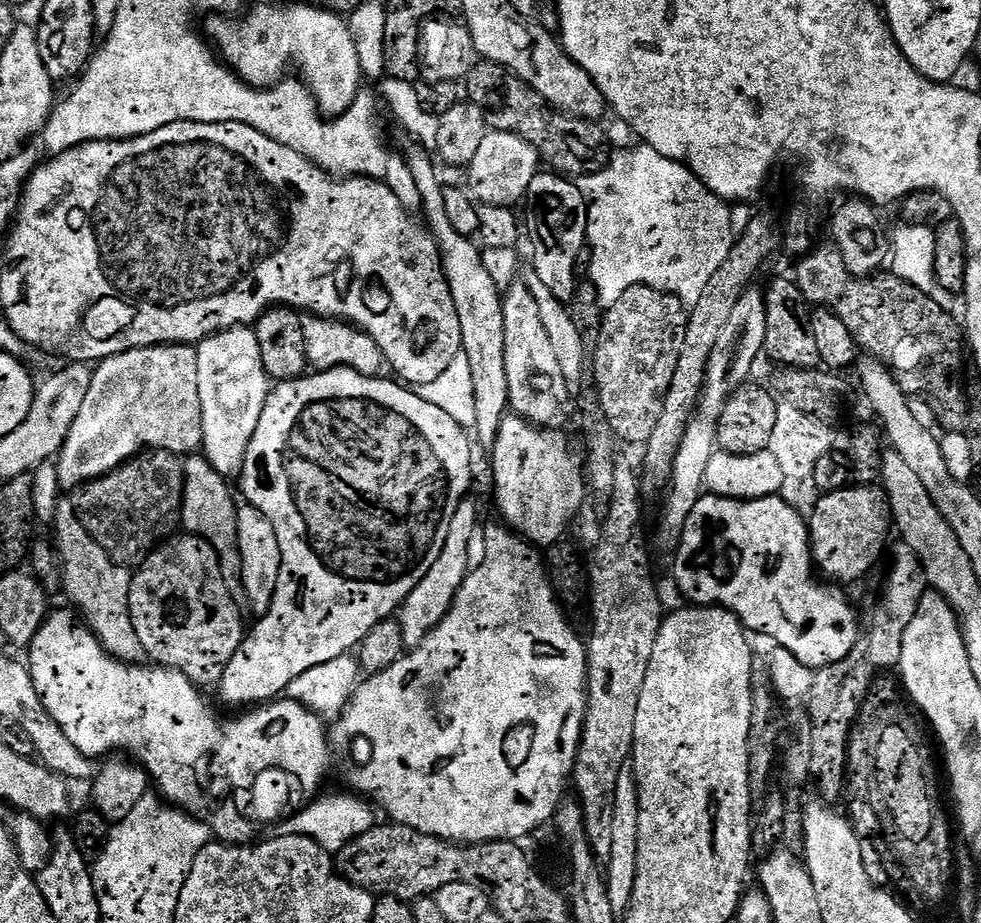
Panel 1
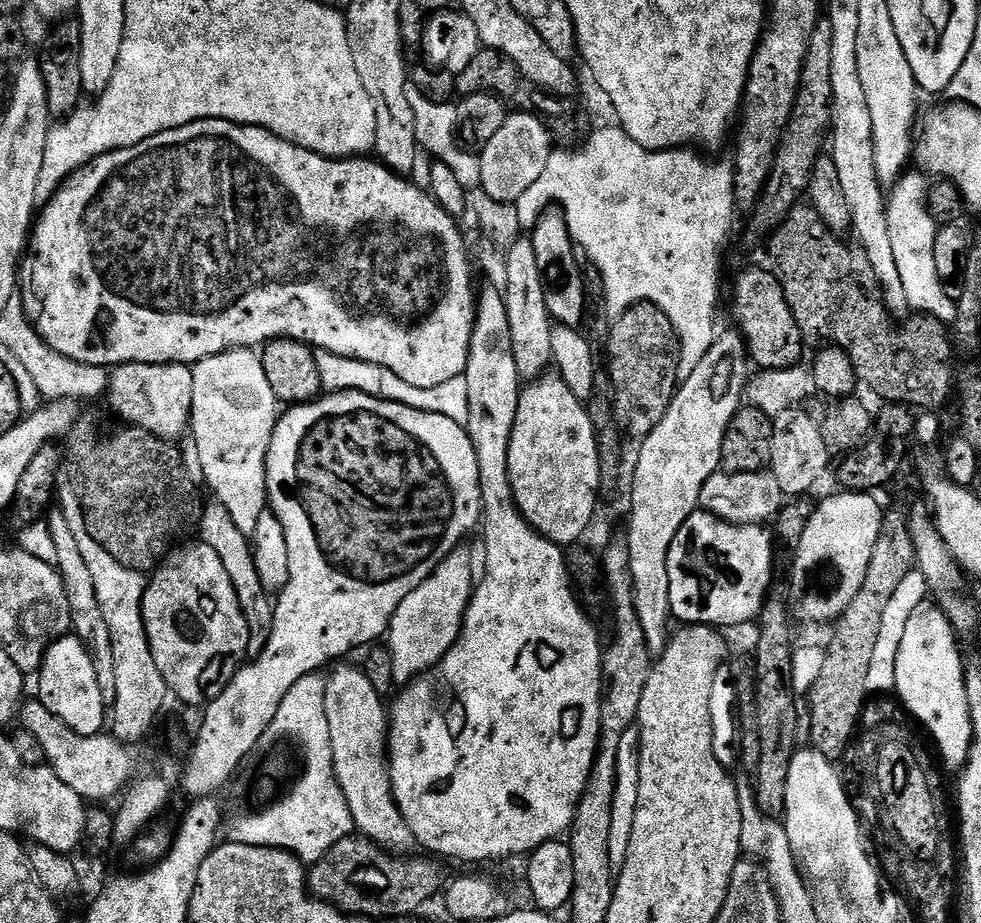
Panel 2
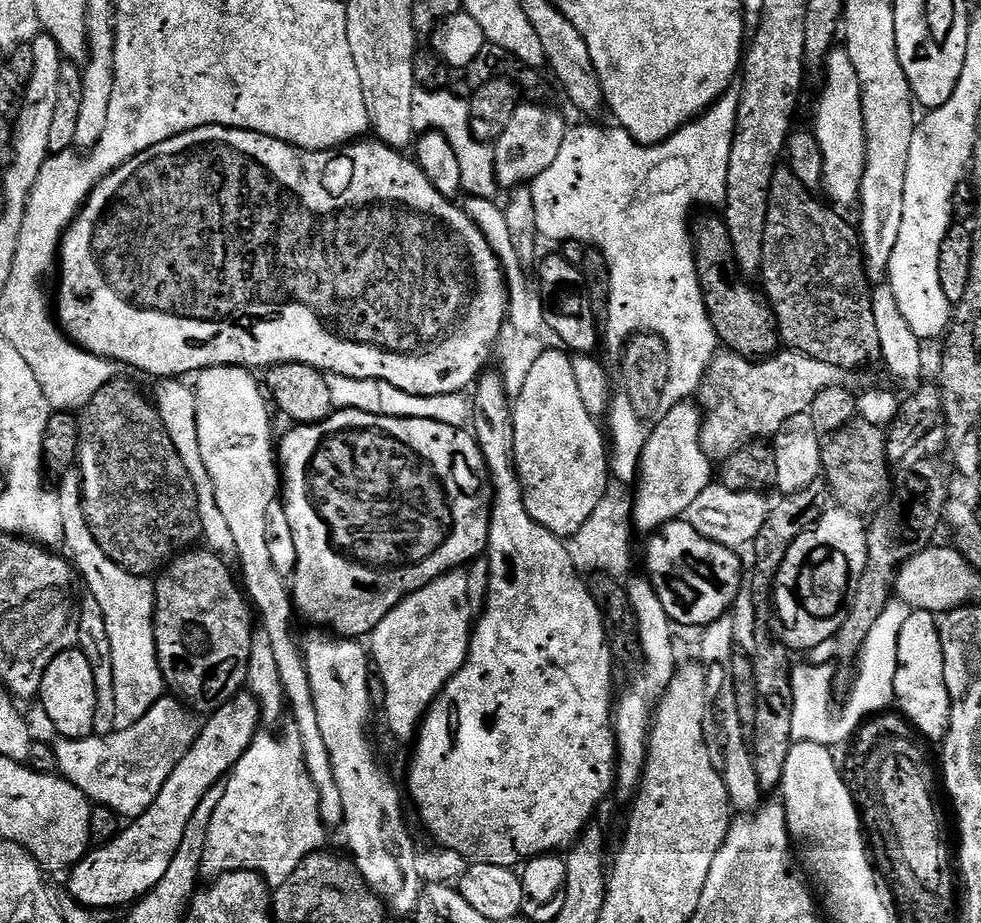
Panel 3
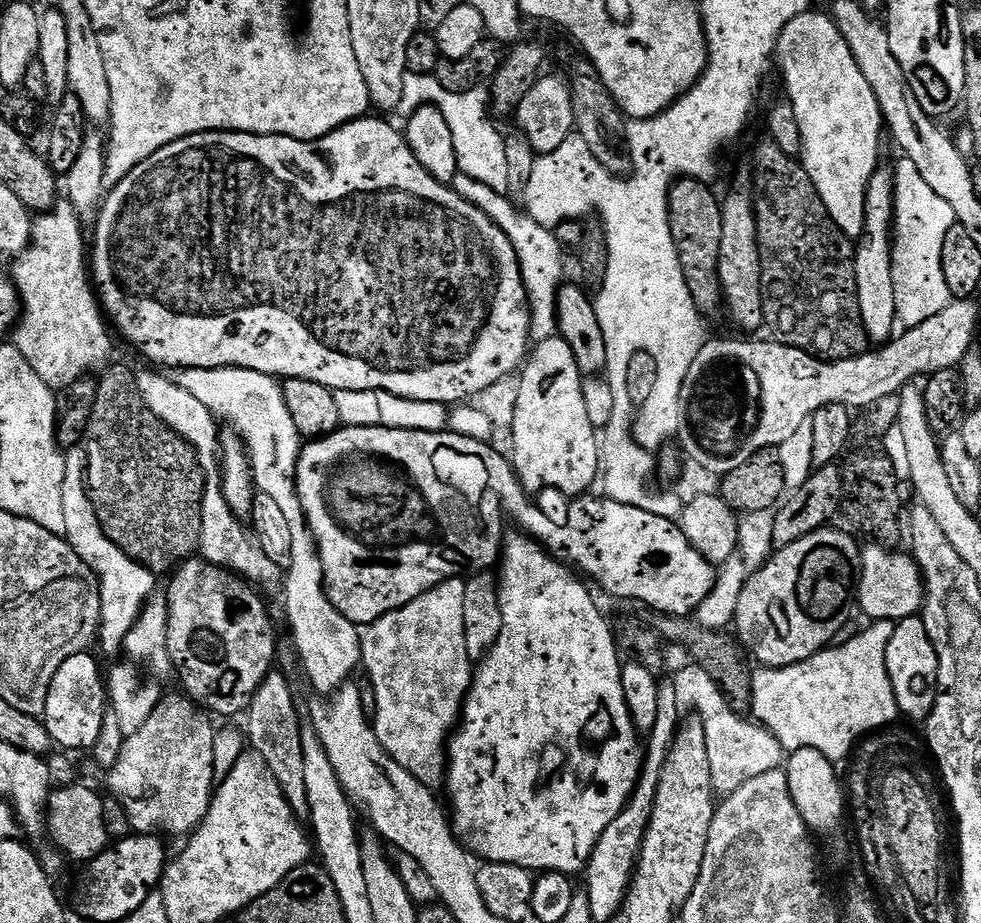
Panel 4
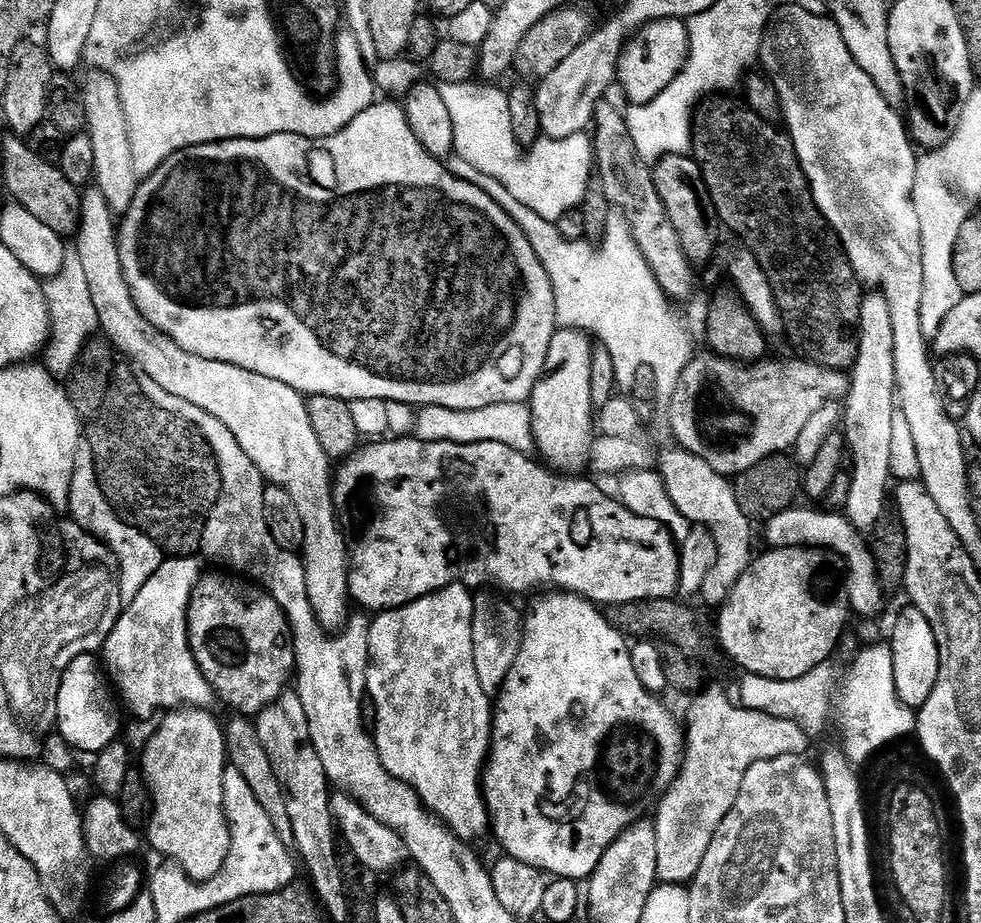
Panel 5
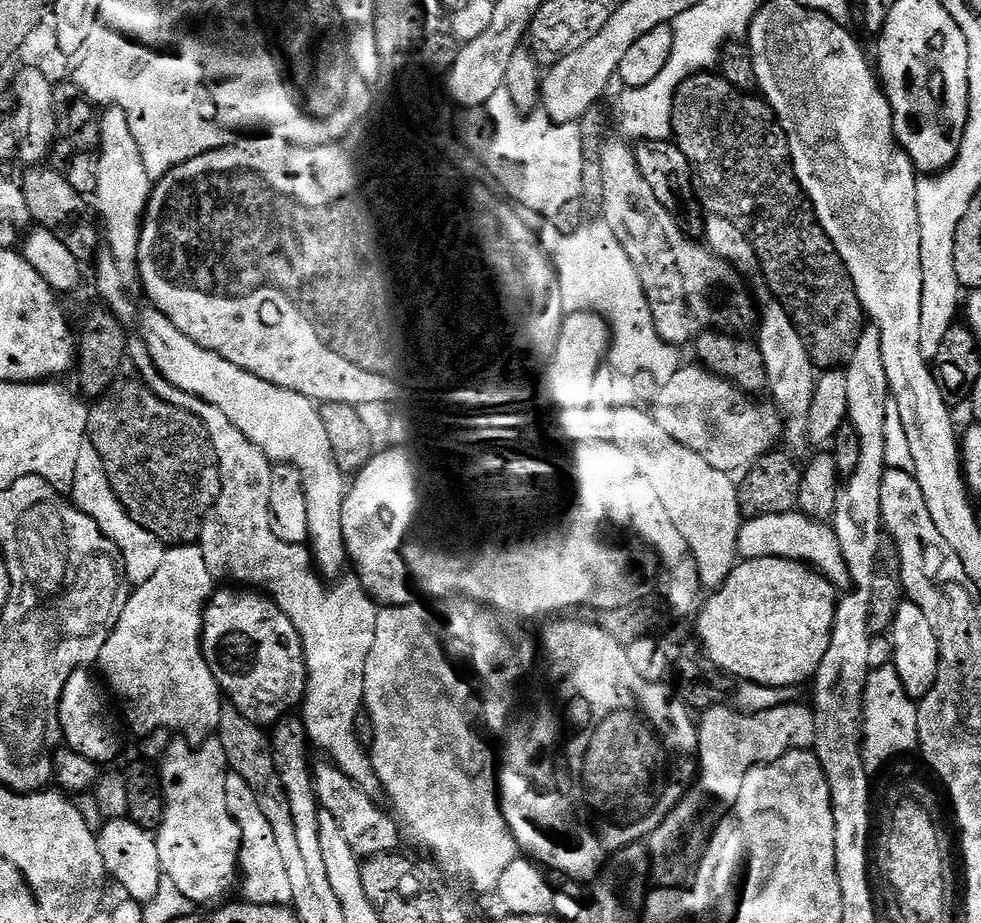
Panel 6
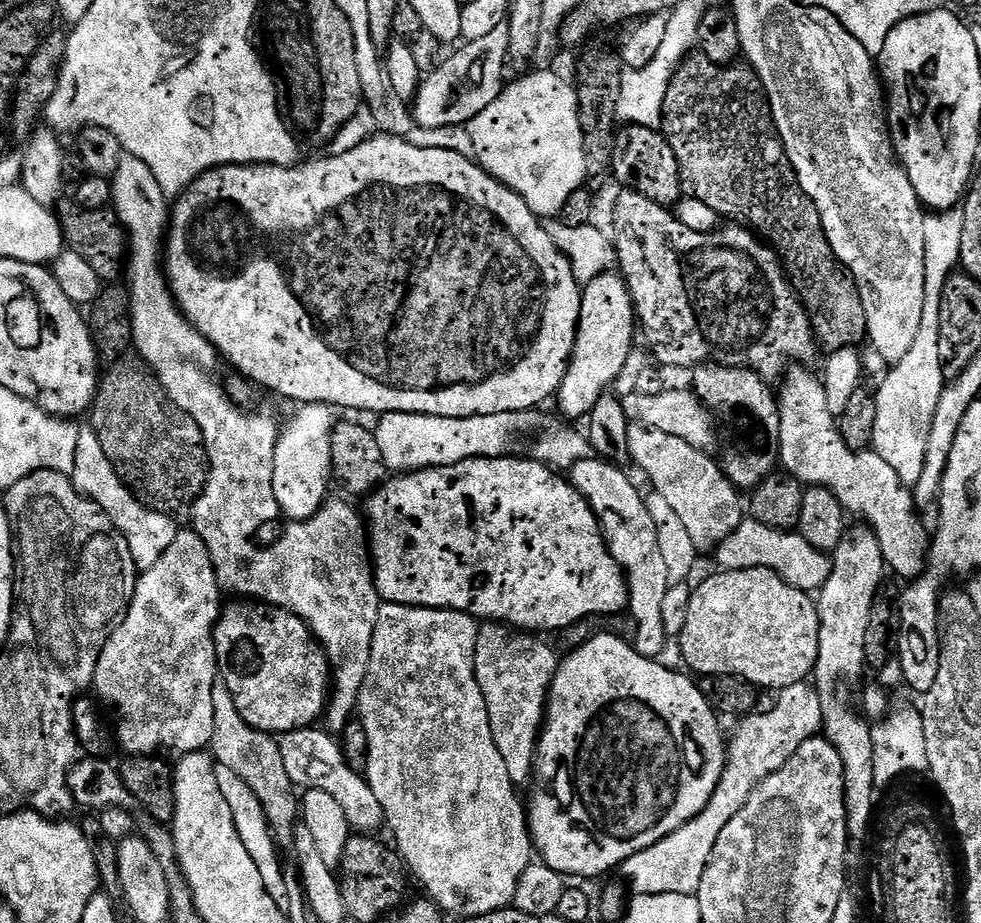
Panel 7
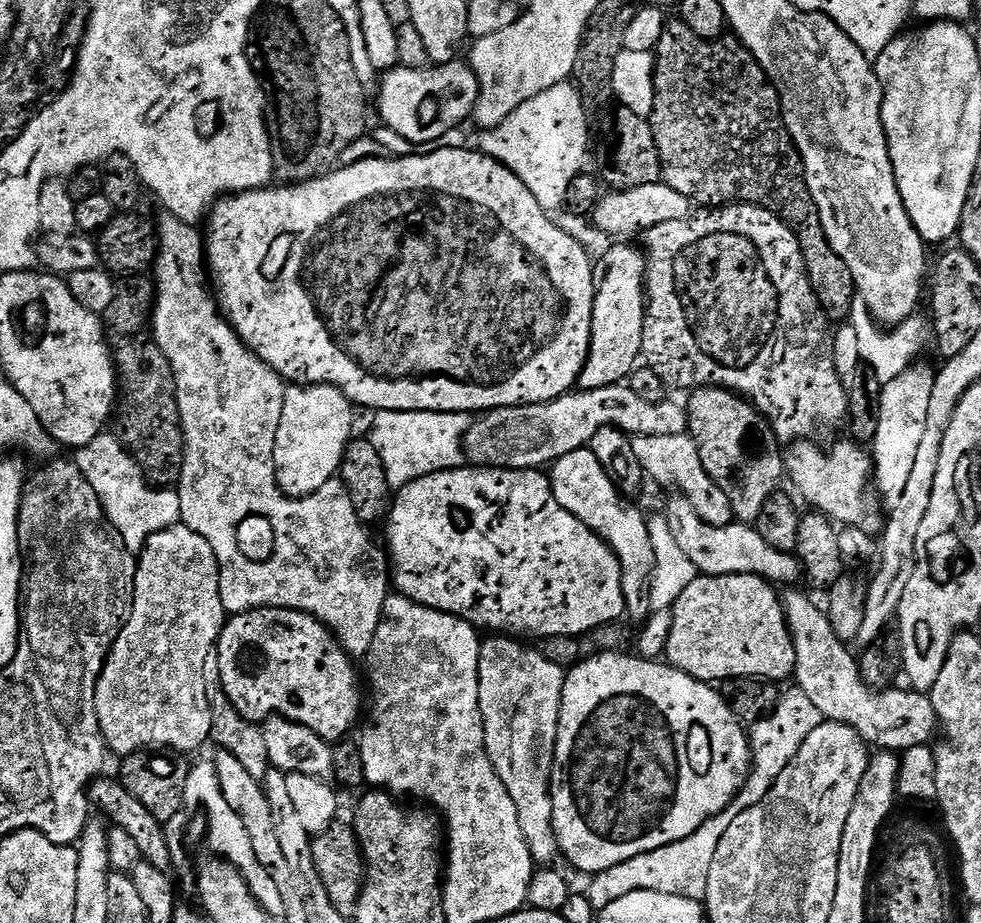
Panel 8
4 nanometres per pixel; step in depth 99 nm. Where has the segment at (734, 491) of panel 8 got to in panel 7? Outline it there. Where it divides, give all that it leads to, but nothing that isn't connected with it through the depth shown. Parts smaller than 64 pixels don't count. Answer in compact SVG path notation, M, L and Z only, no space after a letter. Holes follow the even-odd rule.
M698 364L691 369L691 391L709 412L736 424L736 437L719 461L724 477L737 490L751 490L777 471L780 458L780 406L769 381L748 368L727 368L721 364Z

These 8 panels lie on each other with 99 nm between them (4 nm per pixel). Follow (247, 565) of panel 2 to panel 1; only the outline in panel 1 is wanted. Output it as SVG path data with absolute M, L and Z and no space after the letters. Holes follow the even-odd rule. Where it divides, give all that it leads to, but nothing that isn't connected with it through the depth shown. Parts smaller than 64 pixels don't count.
M192 454L183 461L184 466L184 507L182 509L182 528L185 533L193 536L199 536L216 551L220 559L220 569L222 570L222 578L226 582L226 590L230 590L230 594L234 598L234 602L241 606L247 605L248 595L244 589L242 582L242 558L240 557L240 547L238 546L238 522L236 521L236 513L238 504L232 501L232 492L228 489L229 481L225 477L220 476L210 462L204 459L203 455Z

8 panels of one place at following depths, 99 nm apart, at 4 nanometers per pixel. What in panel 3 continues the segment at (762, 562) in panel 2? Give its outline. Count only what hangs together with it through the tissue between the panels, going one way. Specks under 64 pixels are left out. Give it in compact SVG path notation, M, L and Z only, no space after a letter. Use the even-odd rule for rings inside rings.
M687 519L672 520L663 529L649 535L644 564L666 614L673 625L703 629L719 616L725 615L741 595L740 583L745 583L746 570L740 565L735 551L694 530Z

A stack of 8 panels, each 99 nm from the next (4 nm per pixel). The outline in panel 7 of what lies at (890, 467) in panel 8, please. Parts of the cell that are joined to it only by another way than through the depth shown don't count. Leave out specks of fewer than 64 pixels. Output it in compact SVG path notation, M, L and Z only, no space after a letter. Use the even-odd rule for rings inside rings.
M960 210L944 213L948 220L940 218L936 228L928 228L928 304L922 302L922 323L918 326L918 335L910 350L906 350L906 358L887 369L888 377L874 392L876 421L871 451L882 457L894 469L894 474L898 474L898 478L909 486L915 486L918 478L922 478L930 422L934 418L934 410L938 410L938 398L942 398L946 383L944 367L938 358L938 310L942 302L942 286L946 286L946 278L957 271L960 262L964 213Z

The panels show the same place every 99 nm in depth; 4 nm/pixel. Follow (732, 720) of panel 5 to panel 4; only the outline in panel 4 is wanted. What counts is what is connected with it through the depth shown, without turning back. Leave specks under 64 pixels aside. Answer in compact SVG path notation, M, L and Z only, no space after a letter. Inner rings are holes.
M695 662L689 665L674 677L674 683L680 705L696 708L699 723L704 725L713 789L720 794L730 794L750 778L780 768L785 763L786 753L776 735L755 719L735 712L707 667Z

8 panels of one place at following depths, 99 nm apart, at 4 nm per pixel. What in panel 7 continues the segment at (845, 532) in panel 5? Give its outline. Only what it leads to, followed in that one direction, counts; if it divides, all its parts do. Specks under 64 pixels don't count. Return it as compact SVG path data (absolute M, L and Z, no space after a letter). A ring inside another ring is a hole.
M751 518L741 520L734 534L730 534L722 543L716 545L714 555L720 563L717 565L723 571L751 568L774 570L787 584L809 594L819 593L826 578L830 578L832 569L831 559L814 546L810 546L810 542L806 542L806 538L802 538L799 531L771 528Z

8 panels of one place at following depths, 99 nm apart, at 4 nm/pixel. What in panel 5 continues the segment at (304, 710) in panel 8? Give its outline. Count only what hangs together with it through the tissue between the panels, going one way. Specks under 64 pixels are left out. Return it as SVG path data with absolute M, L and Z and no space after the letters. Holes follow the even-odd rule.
M205 575L196 583L188 602L188 645L215 699L229 704L233 713L252 718L289 687L296 671L296 651L292 648L288 618L276 599L243 579L228 576Z

